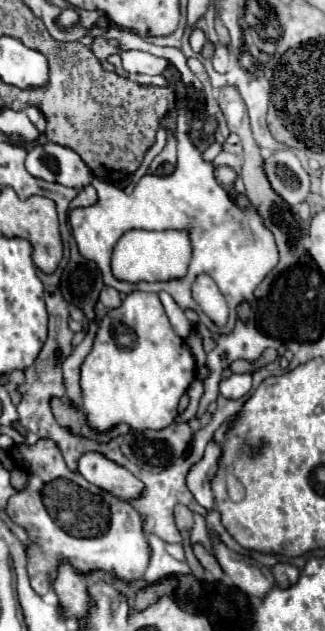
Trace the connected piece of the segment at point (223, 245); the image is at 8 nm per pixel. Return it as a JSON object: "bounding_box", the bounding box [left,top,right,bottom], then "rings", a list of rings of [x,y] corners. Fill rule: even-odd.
{"bounding_box":[68,86,278,334],"rings":[[[194,86],[186,88],[184,98],[178,104],[178,118],[176,118],[176,146],[178,146],[178,162],[176,170],[170,176],[156,176],[146,174],[136,184],[132,194],[116,188],[114,184],[100,182],[98,178],[92,180],[92,186],[98,192],[98,202],[86,208],[74,208],[68,216],[72,226],[74,240],[78,244],[80,254],[86,260],[96,262],[102,272],[104,284],[116,288],[122,294],[132,290],[146,290],[146,292],[160,292],[166,290],[176,304],[186,310],[194,310],[200,316],[200,322],[216,334],[230,334],[236,322],[236,306],[240,302],[254,302],[254,288],[266,278],[266,274],[278,264],[278,250],[274,242],[274,234],[264,226],[262,216],[258,210],[248,204],[248,208],[238,208],[230,194],[216,182],[214,166],[202,158],[202,152],[190,140],[190,120],[192,120],[192,106],[190,100],[194,96]],[[128,230],[186,230],[190,234],[190,242],[194,246],[192,260],[184,278],[172,280],[172,284],[130,284],[116,280],[110,272],[110,256],[112,248],[118,238]],[[198,274],[210,274],[218,284],[220,292],[224,294],[230,306],[230,320],[224,328],[212,324],[212,320],[202,312],[202,308],[194,302],[190,294],[190,286]]]}

